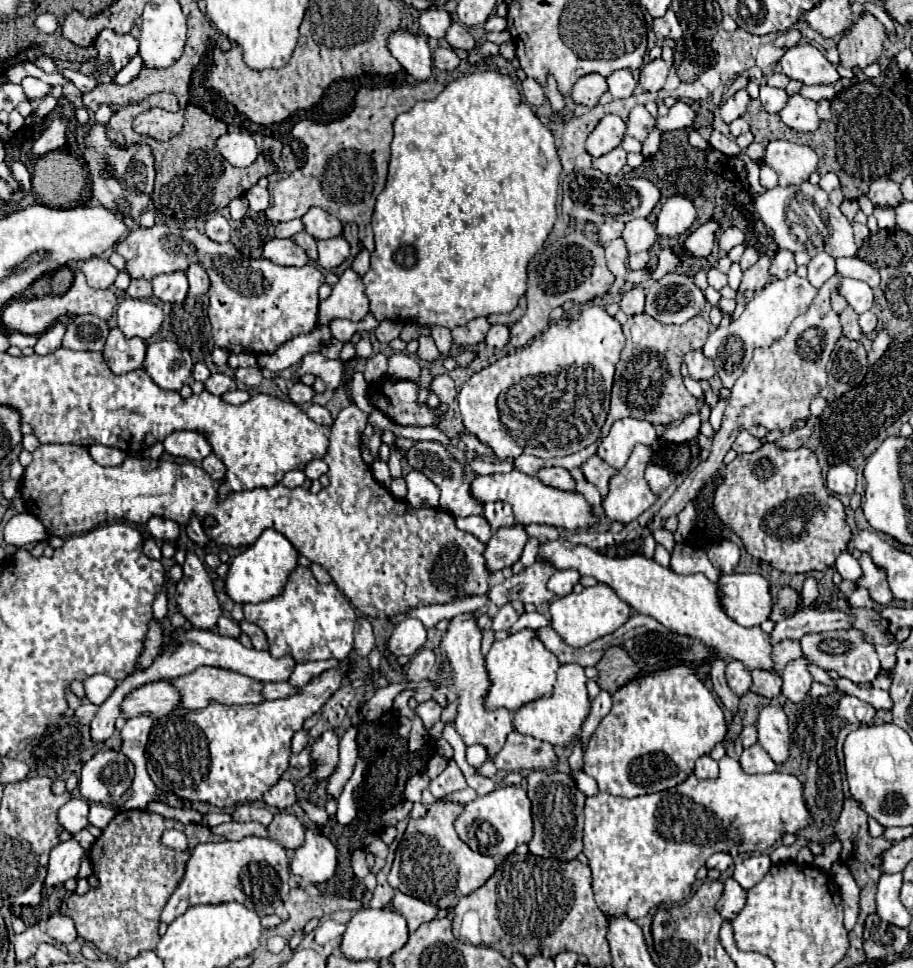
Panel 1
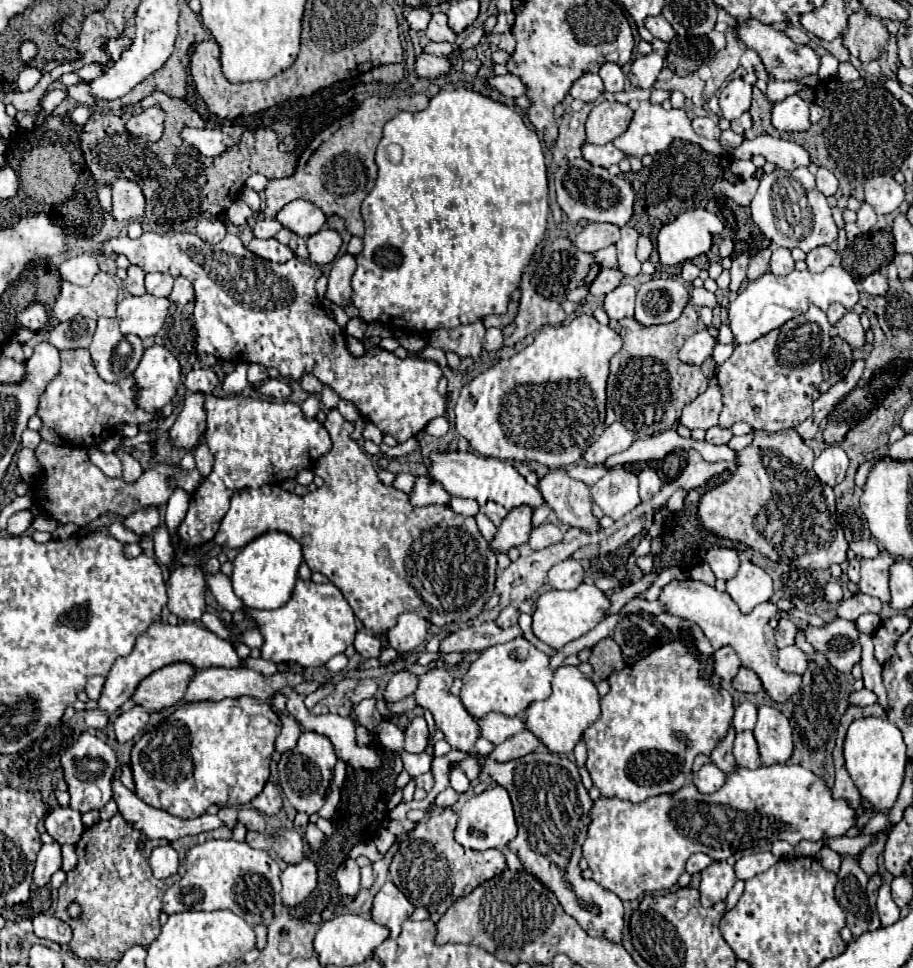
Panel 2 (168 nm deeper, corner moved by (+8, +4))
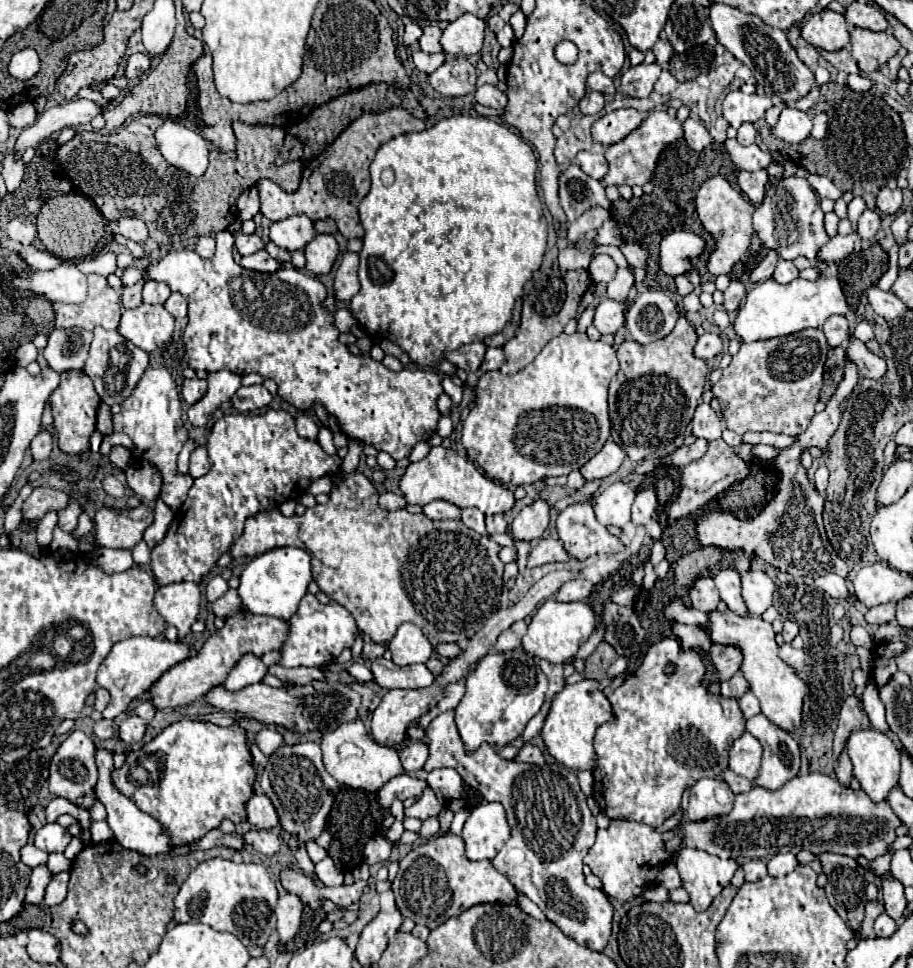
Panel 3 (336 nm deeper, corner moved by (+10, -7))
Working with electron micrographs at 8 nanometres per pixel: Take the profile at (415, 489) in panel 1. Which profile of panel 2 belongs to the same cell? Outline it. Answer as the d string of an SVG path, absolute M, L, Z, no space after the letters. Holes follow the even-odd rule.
M418 475L414 481L414 489L410 493L410 503L416 507L422 505L442 505L448 503L450 495L444 491L444 487L436 481L432 481L426 475Z

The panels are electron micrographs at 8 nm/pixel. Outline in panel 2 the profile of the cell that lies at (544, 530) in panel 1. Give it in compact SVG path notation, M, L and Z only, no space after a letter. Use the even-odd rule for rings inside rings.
M544 523L536 529L532 529L530 533L530 539L528 539L528 545L532 549L544 549L548 545L554 545L558 541L562 541L562 531L556 527L556 525L550 525L550 523Z

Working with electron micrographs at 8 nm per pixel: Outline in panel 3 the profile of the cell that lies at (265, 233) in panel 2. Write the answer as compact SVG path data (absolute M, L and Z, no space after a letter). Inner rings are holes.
M238 230L232 236L234 236L234 246L240 252L240 256L248 256L248 254L254 254L264 248L264 242L258 234L244 234Z

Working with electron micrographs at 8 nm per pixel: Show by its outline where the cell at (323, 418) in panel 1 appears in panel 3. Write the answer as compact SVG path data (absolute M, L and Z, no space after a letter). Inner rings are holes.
M320 428L320 434L318 434L318 442L322 446L322 450L330 456L336 454L336 446L332 444L332 432L328 428Z

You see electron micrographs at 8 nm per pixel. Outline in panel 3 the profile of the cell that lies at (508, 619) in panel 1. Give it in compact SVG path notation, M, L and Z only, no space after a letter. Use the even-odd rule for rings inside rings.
M520 620L520 622L514 622L508 630L504 630L500 636L498 636L498 640L496 640L496 644L494 644L494 648L498 650L498 652L508 652L508 650L514 650L514 648L518 648L520 646L520 642L522 642L522 636L526 634L526 622L524 620Z

